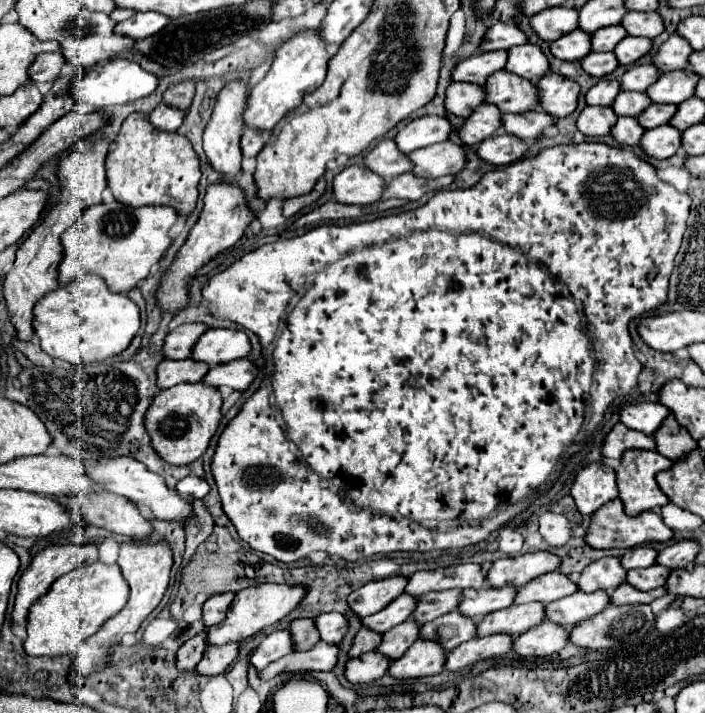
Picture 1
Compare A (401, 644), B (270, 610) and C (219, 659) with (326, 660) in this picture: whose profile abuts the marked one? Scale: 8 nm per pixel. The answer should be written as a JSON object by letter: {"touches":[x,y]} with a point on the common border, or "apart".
{"A":"apart","B":"apart","C":"apart"}

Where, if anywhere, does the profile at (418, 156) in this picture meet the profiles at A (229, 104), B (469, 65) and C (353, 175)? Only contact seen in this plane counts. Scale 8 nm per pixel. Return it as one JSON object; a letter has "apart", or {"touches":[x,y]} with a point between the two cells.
{"A":"apart","B":"apart","C":"apart"}

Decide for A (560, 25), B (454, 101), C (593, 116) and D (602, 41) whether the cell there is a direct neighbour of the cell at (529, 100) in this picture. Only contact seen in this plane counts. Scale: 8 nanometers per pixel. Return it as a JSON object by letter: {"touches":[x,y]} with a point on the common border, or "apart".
{"A":"apart","B":{"touches":[483,93]},"C":"apart","D":"apart"}

